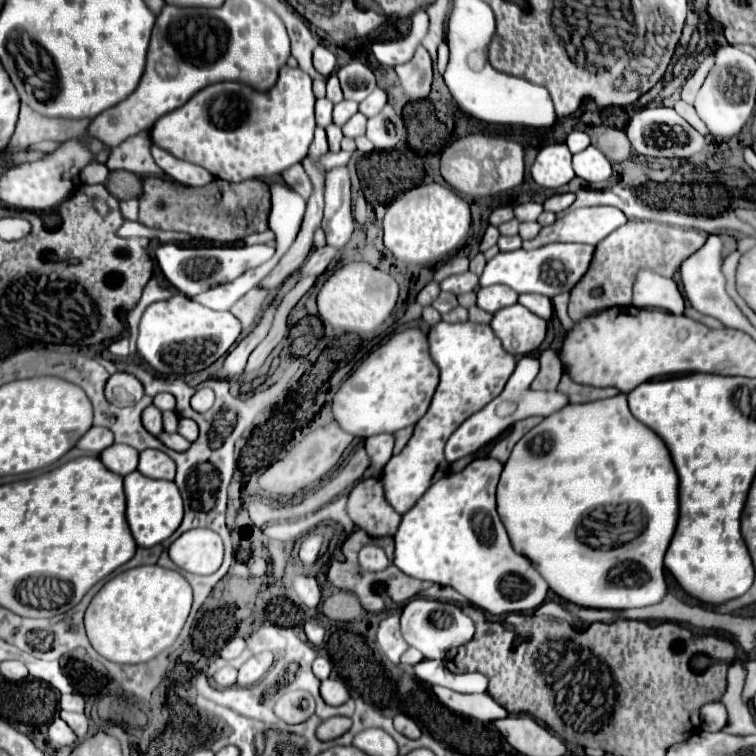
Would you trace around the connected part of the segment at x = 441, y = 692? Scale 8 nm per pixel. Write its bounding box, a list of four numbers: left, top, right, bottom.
[432,686,508,722]

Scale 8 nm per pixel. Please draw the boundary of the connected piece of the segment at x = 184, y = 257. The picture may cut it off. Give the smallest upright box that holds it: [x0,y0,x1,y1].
[154,243,274,296]

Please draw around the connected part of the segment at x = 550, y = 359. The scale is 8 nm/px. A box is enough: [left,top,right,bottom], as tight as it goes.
[532,346,562,386]

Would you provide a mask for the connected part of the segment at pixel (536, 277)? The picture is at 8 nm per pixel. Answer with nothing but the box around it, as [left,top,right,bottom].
[480,244,594,298]

